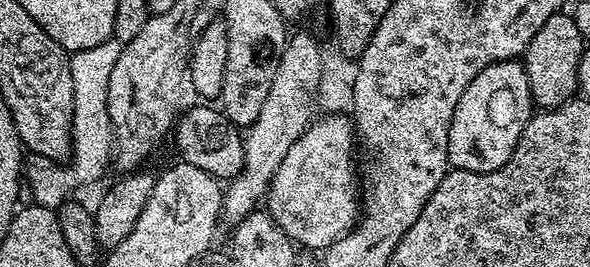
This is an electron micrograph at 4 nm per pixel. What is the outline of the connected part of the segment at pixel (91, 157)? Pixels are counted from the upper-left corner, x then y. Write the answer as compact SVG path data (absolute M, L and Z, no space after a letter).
M112 38L101 42L92 48L86 48L80 52L70 53L71 70L73 76L73 120L72 120L72 150L69 162L56 163L47 157L32 155L25 164L25 188L31 191L30 199L40 204L42 208L58 209L64 200L72 195L74 188L82 184L91 184L99 180L113 164L113 149L115 147L115 128L109 118L109 74L113 74L113 65L117 58L121 58L123 45Z

